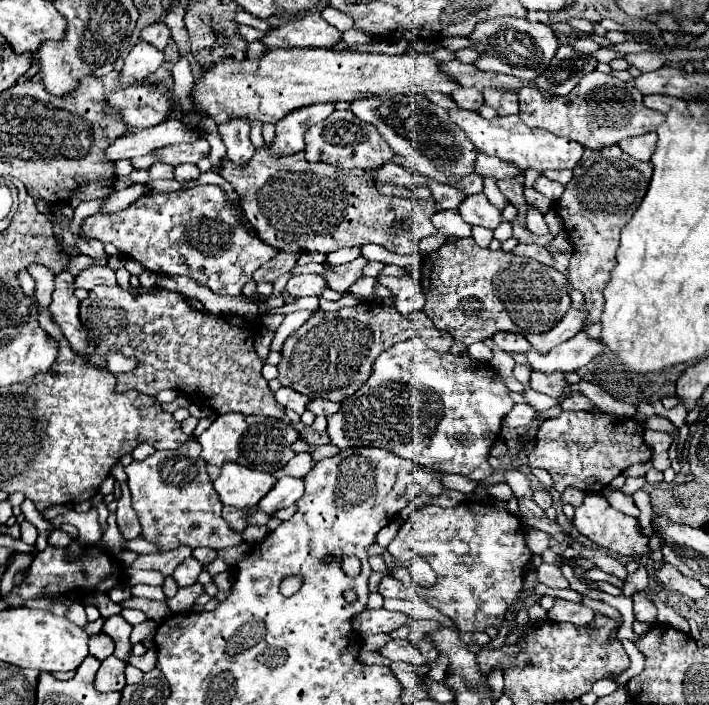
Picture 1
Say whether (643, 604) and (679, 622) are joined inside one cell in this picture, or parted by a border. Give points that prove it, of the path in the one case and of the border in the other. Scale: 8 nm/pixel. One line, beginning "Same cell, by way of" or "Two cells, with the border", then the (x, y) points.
Two cells, with the border (648, 593), (650, 599), (652, 599), (653, 603), (656, 605), (658, 609), (657, 623)

